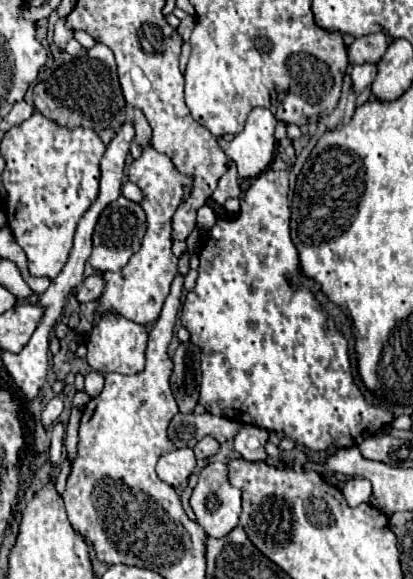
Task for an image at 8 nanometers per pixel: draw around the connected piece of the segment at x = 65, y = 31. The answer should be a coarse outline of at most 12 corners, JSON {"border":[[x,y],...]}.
{"border":[[63,18],[55,24],[53,40],[59,50],[65,50],[73,32],[65,28]]}

